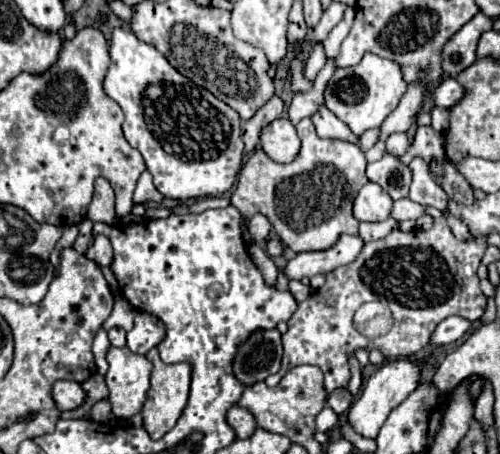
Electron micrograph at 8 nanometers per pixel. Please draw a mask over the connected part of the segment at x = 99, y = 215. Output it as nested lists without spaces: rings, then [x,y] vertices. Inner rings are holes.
[[[96,178],[94,184],[94,198],[88,206],[88,218],[92,222],[106,222],[116,224],[118,218],[114,216],[114,190],[106,178]]]

